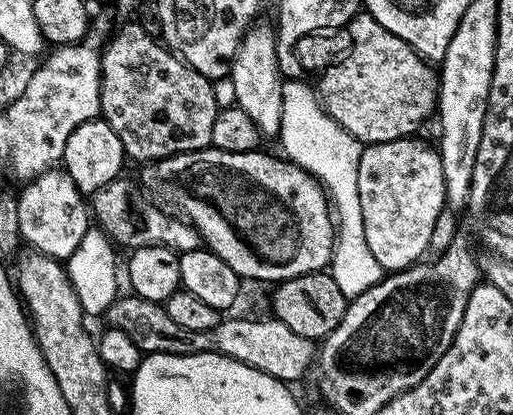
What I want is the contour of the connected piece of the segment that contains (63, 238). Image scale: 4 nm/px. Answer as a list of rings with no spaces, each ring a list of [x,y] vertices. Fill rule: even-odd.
[[[62,168],[45,170],[40,176],[31,178],[21,189],[17,195],[23,243],[31,251],[46,254],[49,258],[70,258],[72,252],[76,252],[76,244],[84,240],[84,232],[92,229],[92,214],[82,191],[76,188]]]

